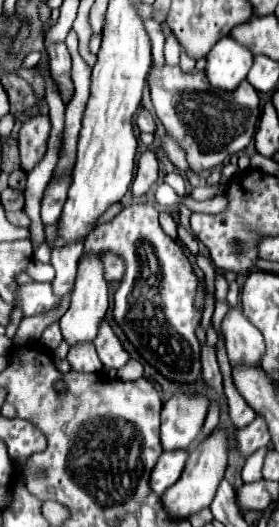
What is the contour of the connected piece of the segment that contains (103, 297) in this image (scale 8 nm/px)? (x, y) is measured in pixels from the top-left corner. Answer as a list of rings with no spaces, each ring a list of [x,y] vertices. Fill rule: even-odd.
[[[90,255],[90,259],[80,259],[78,261],[78,275],[74,281],[74,291],[72,291],[72,301],[70,301],[68,311],[60,319],[62,335],[70,345],[92,343],[92,339],[96,337],[98,325],[108,309],[106,289],[108,289],[108,285],[106,285],[104,271],[102,271],[102,255]]]

